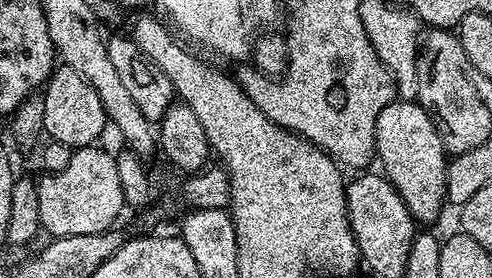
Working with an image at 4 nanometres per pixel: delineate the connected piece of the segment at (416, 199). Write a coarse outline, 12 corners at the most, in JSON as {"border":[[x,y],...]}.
{"border":[[395,99],[377,160],[415,222],[448,201],[448,150],[430,112]]}

